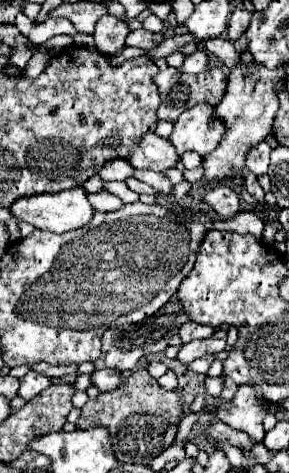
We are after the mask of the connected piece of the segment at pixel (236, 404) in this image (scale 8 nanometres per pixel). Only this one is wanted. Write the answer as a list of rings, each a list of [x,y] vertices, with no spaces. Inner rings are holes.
[[[239,386],[235,398],[229,402],[221,402],[215,414],[227,426],[245,432],[251,442],[261,442],[265,436],[263,418],[267,414],[267,408],[265,404],[255,400],[251,386]]]

